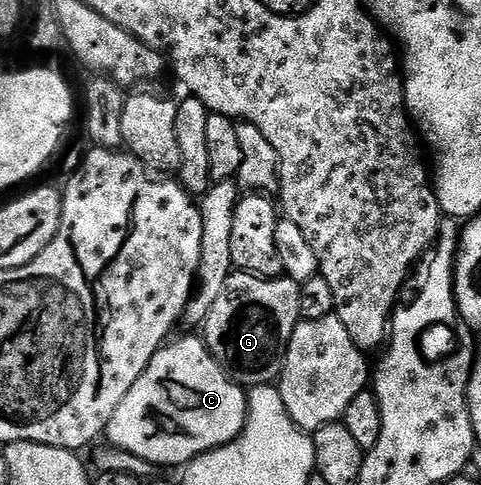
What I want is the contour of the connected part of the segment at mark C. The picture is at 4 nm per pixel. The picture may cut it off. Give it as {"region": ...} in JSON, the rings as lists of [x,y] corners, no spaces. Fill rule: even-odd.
{"region":[[[196,336],[175,341],[165,344],[156,352],[146,371],[142,371],[138,383],[134,383],[126,399],[118,403],[118,411],[114,411],[106,430],[109,446],[130,451],[130,455],[138,455],[138,459],[146,459],[157,467],[184,467],[196,457],[230,443],[240,436],[248,418],[247,392],[225,373],[203,340]]]}

